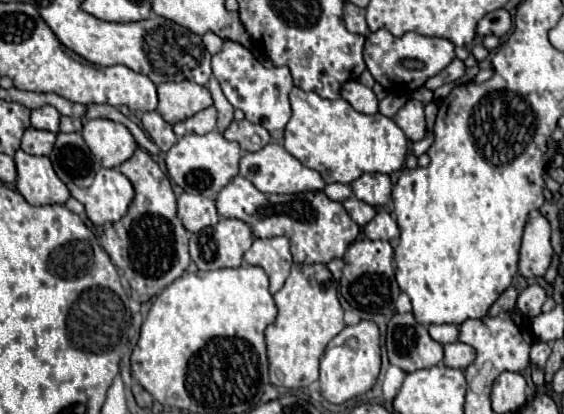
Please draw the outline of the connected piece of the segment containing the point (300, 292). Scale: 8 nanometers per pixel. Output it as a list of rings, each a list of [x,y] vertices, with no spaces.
[[[295,264],[291,268],[285,286],[273,296],[277,304],[277,318],[273,326],[265,328],[265,342],[269,354],[269,376],[271,384],[283,388],[303,388],[319,378],[319,358],[327,342],[343,330],[343,308],[337,298],[337,284],[325,264]]]

